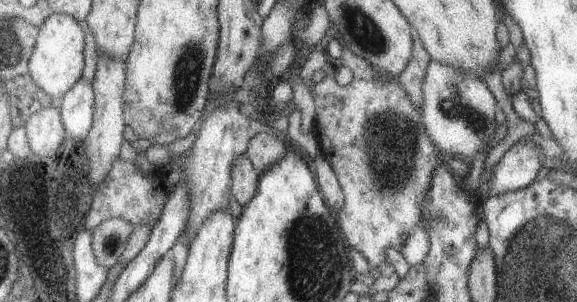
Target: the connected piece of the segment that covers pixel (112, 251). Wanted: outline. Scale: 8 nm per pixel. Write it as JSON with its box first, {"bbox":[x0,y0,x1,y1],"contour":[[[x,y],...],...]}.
{"bbox":[91,217,133,269],"contour":[[[110,217],[91,231],[95,259],[103,267],[110,269],[120,261],[133,233],[133,224],[120,217]]]}

